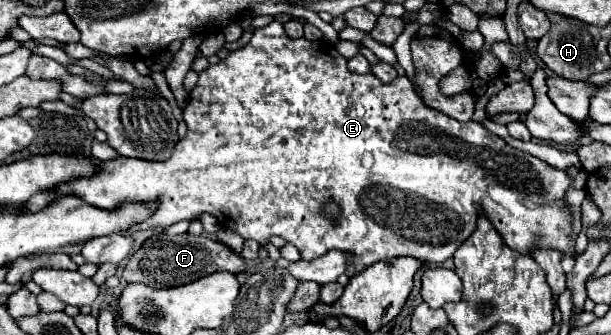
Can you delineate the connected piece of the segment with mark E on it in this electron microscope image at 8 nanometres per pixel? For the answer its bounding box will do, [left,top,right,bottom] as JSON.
[24,21,586,277]

